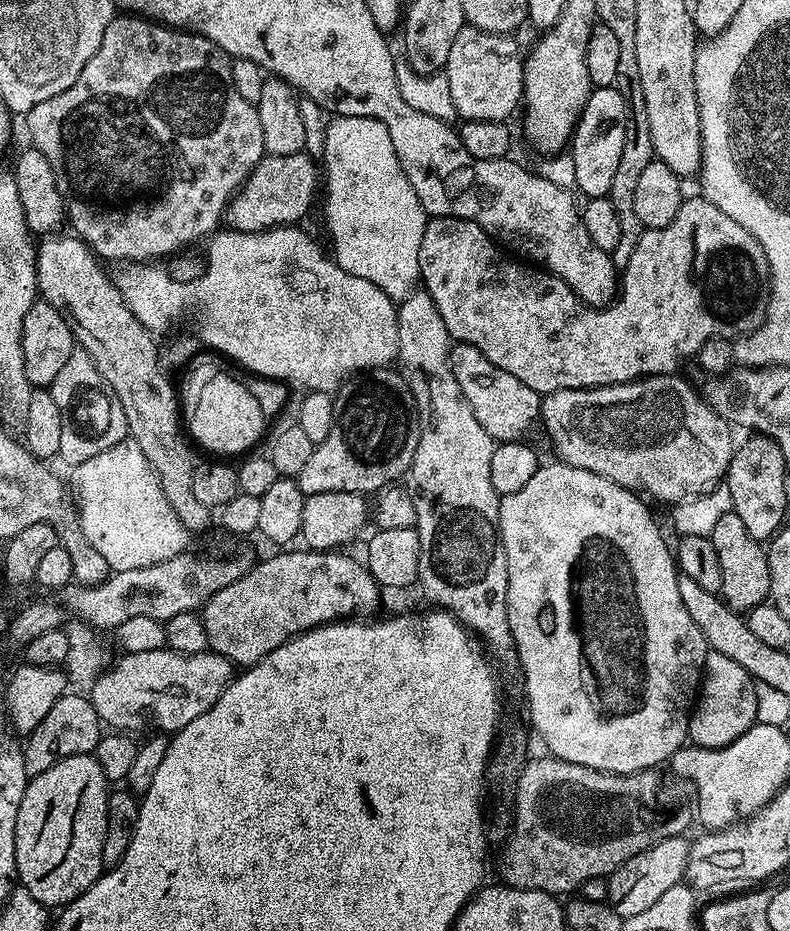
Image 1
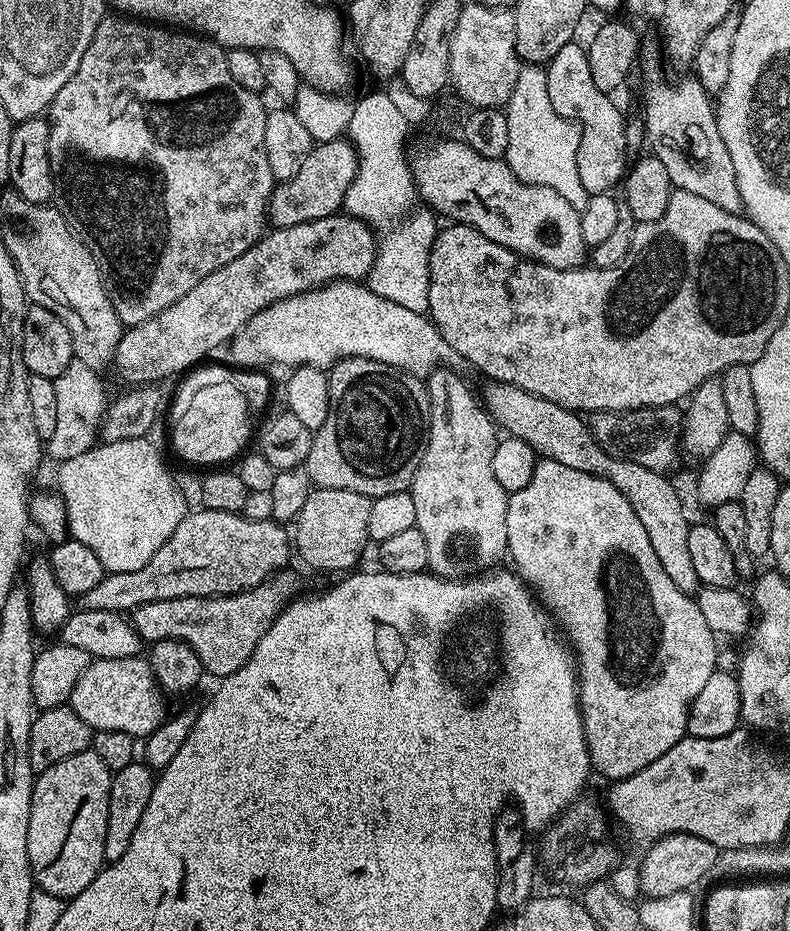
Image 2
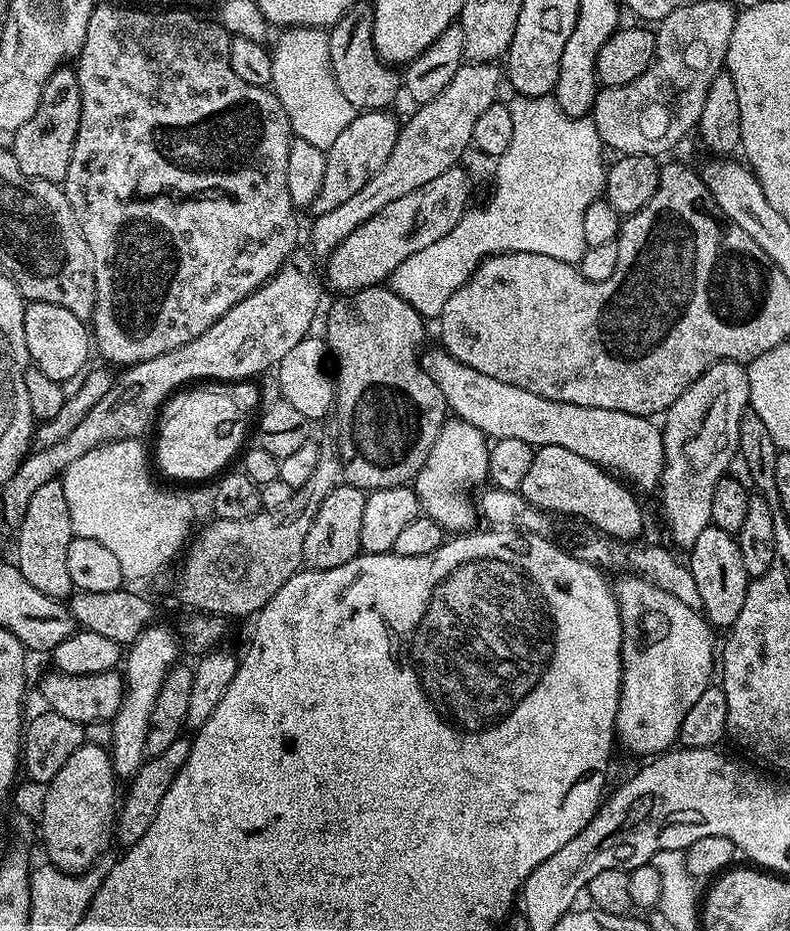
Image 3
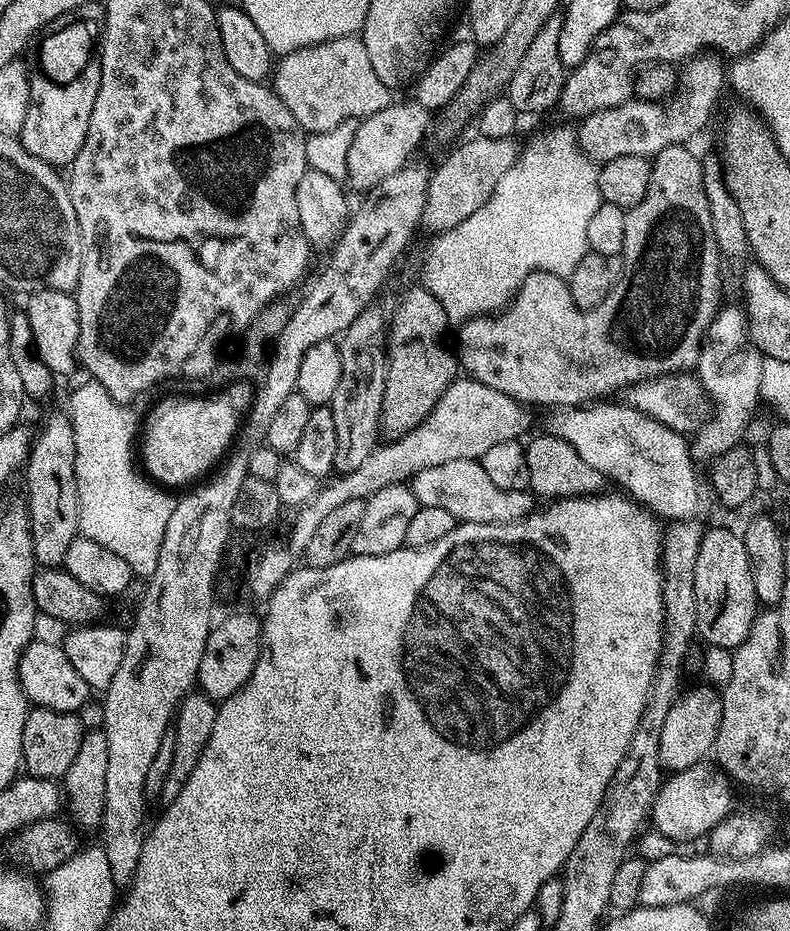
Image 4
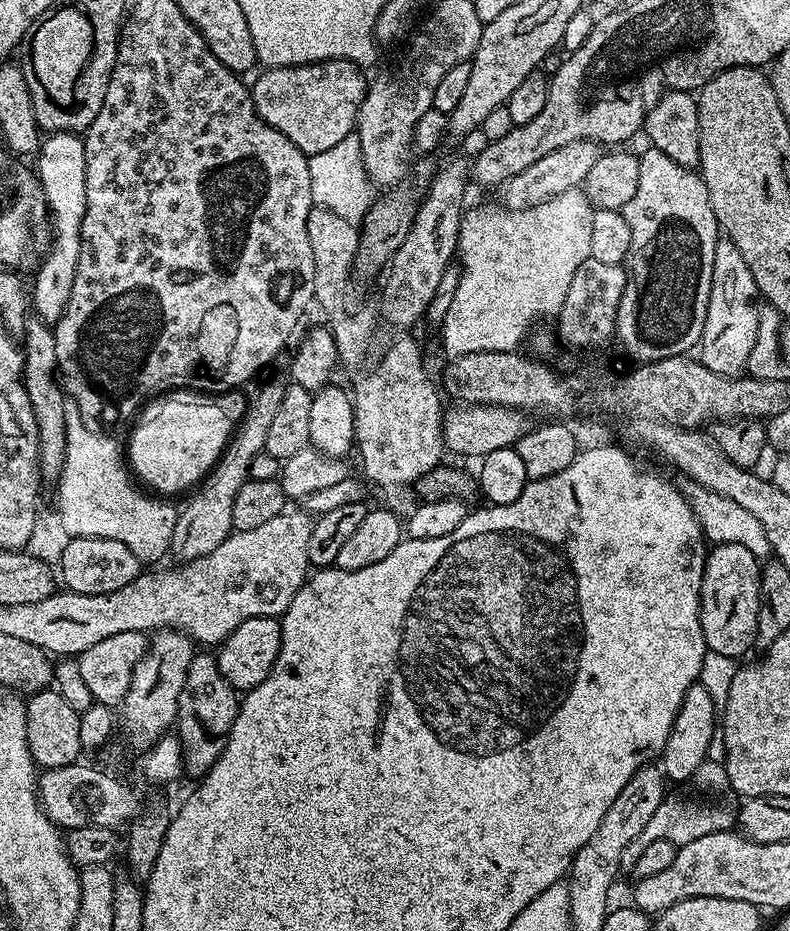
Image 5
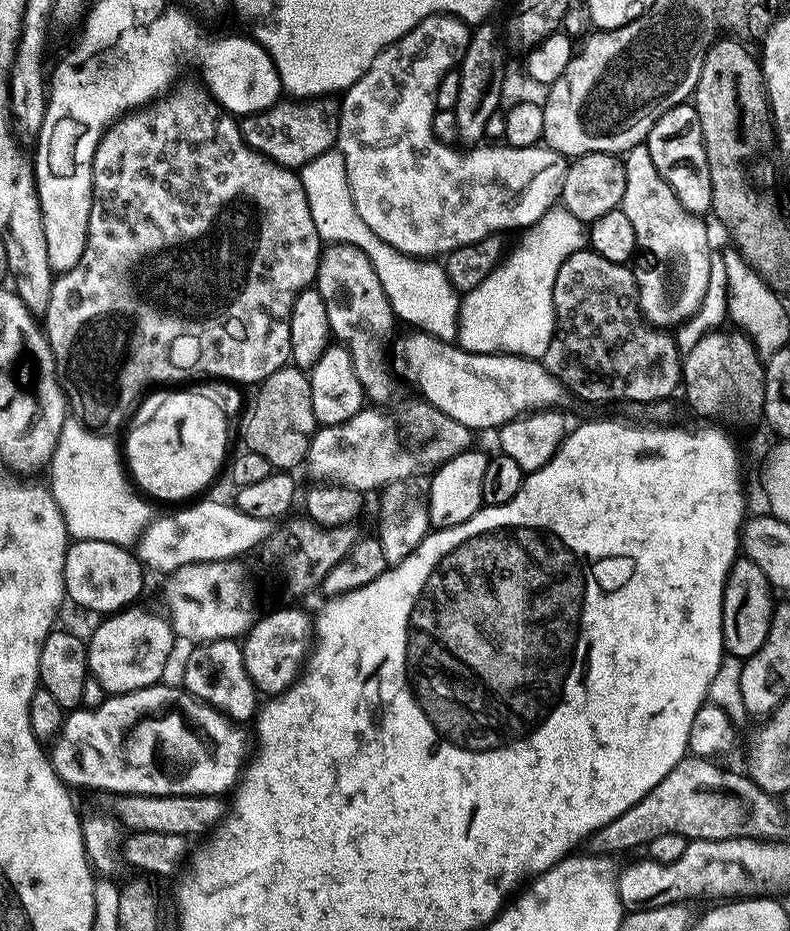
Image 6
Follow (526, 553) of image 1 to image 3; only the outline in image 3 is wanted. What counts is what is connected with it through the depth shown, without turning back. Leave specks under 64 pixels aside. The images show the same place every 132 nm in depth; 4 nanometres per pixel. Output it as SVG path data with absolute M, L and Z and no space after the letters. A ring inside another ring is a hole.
M566 446L535 449L534 462L530 462L530 471L519 491L535 508L590 522L593 528L616 542L635 541L644 528L644 512L636 501L637 493L613 473L582 458L582 454L574 454L574 450L566 450ZM625 574L620 581L615 581L614 591L616 601L618 602L618 610L620 611L620 621L622 622L622 650L620 651L620 661L622 662L622 678L620 679L620 701L618 702L618 714L616 715L616 734L615 739L628 752L633 752L636 756L644 756L643 758L655 758L671 749L677 743L679 736L679 728L682 726L683 719L689 714L690 708L694 706L694 702L698 702L698 698L702 697L703 692L711 685L712 659L714 658L714 646L717 641L712 637L714 629L703 615L697 609L678 602L678 598L674 598L674 594L666 594L666 590L660 590L658 586L654 586L650 581L645 580L643 576L635 574Z

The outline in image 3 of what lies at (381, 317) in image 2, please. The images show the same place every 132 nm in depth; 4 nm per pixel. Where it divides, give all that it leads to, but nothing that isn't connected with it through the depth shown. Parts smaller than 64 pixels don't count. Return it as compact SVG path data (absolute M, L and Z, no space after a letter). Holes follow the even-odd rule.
M443 350L432 352L429 356L425 355L422 363L430 378L434 378L434 384L438 386L438 390L442 390L444 403L449 409L459 419L470 422L470 426L482 430L484 435L493 441L502 438L522 438L522 442L532 445L533 449L542 446L566 446L566 450L574 450L574 454L582 454L582 458L623 478L641 493L650 491L652 487L653 491L659 485L660 476L664 473L664 434L657 425L656 428L652 425L655 423L649 417L626 414L622 410L602 410L598 406L574 406L574 402L554 402L550 398L530 394L530 390L510 386L510 382L498 382L498 378L478 374L478 370L458 362Z

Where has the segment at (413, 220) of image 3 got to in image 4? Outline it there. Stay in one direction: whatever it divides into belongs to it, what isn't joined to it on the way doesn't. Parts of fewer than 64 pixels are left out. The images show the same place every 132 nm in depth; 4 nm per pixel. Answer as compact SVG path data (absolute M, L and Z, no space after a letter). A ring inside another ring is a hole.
M473 135L473 140L460 144L437 168L431 169L428 189L424 195L424 209L419 227L431 234L448 234L458 222L466 222L482 202L494 194L494 186L514 166L518 155L517 141L512 138L486 138Z

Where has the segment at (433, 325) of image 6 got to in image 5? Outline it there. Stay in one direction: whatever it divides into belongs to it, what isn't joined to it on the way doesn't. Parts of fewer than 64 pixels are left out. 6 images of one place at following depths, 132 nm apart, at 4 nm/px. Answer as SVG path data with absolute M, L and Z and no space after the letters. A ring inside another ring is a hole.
M355 134L342 138L342 142L330 146L330 150L322 150L322 154L309 156L308 165L313 205L338 214L338 218L363 221L364 215L372 209L374 185L364 169L362 146Z

